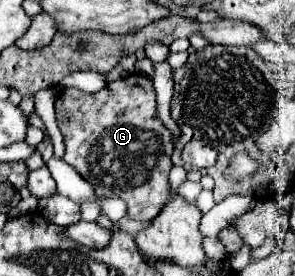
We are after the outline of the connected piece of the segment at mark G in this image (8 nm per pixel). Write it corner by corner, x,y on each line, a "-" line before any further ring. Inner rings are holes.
131,73
125,79
117,79
109,83
105,89
97,93
85,93
75,87
67,87
59,93
55,101
55,109
59,117
67,117
65,125
61,123
61,133
65,137
65,157
63,161
75,167
83,179
87,179
99,197
121,197
129,205
129,217
137,221
151,221
161,205
169,197
169,171
171,171
171,153
173,153
173,137
171,131
157,117
155,89
151,79
141,73

